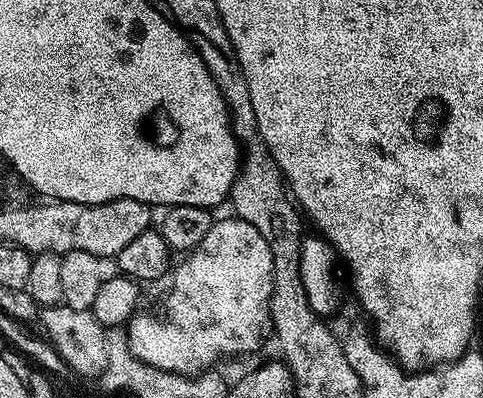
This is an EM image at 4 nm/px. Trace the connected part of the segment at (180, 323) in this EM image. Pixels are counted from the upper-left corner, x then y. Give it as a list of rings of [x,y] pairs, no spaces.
[[[229,217],[217,218],[210,233],[180,263],[180,268],[170,275],[172,288],[168,291],[168,319],[172,324],[164,335],[164,355],[176,369],[192,366],[192,369],[208,369],[219,355],[232,355],[236,351],[236,339],[246,347],[259,341],[270,331],[268,297],[272,293],[272,254],[266,240],[254,225]]]

